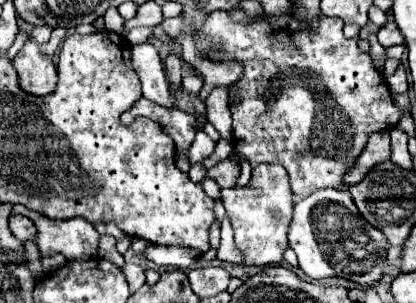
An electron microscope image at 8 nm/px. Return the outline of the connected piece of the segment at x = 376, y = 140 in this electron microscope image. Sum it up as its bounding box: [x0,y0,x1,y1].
[343,130,391,186]

